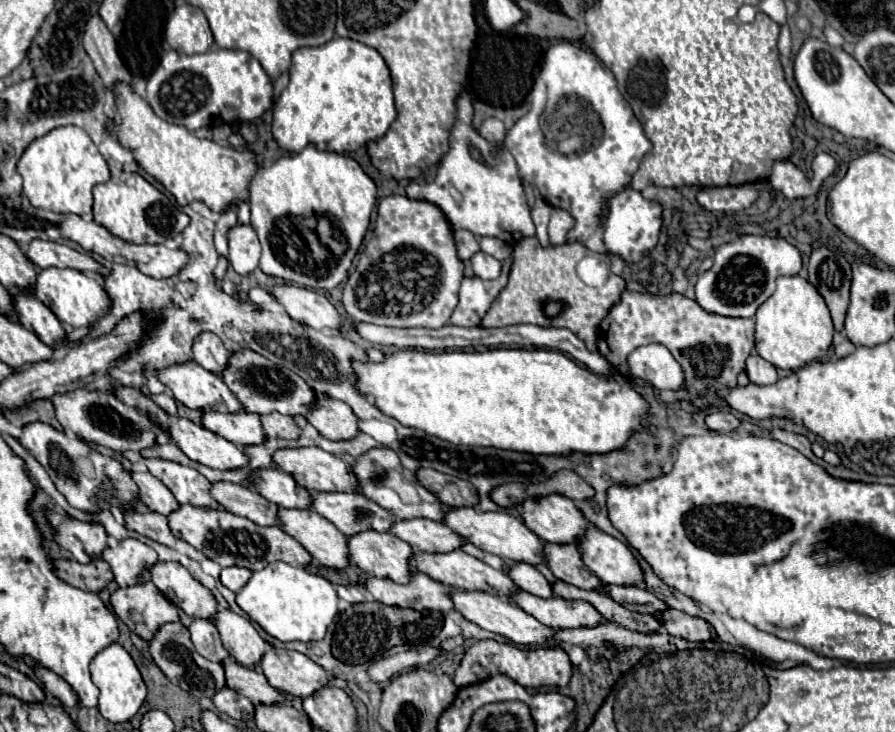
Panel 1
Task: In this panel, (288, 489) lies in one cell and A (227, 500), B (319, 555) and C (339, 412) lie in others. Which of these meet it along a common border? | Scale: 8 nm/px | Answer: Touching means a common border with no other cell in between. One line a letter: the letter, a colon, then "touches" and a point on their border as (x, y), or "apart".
A: touches (262, 496)
B: touches (293, 508)
C: apart

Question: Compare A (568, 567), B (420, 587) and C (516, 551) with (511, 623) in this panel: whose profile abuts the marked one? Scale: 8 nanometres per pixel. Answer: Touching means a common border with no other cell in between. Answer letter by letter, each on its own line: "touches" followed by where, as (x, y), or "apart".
A: apart
B: touches (449, 599)
C: apart

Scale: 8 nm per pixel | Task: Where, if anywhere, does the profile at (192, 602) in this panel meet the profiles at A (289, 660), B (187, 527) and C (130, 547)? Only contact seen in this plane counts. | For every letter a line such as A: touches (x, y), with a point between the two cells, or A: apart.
A: apart
B: apart
C: touches (151, 565)

